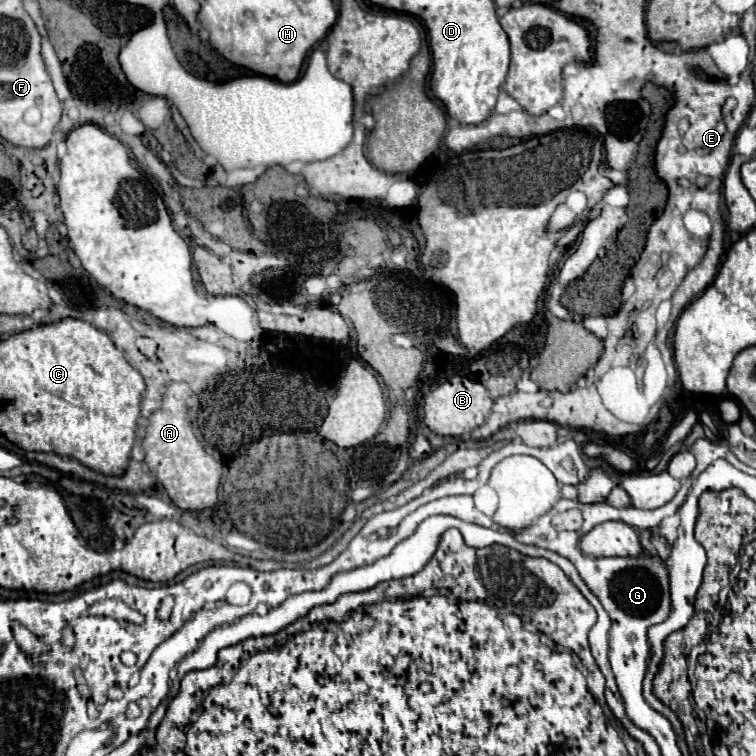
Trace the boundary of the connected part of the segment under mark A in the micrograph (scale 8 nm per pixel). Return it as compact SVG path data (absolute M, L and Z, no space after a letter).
M172 382L166 388L162 406L148 418L146 436L142 438L142 448L144 448L144 464L162 482L170 500L182 510L196 512L212 508L216 504L222 472L220 464L210 454L204 452L202 444L196 440L192 432L192 424L188 420L188 412L184 406L188 396L190 390L184 382Z

